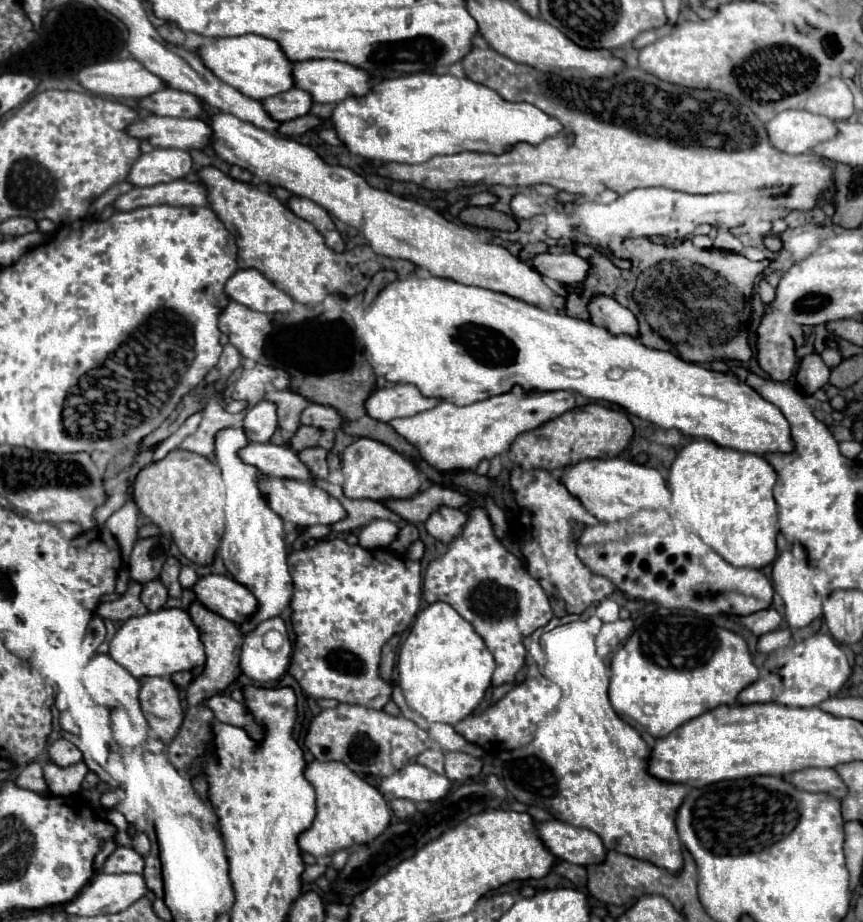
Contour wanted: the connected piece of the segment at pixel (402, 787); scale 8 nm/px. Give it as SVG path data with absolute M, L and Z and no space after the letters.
M408 763L394 775L382 779L380 793L392 801L396 797L410 801L436 801L448 795L452 781L446 775L434 773L418 763Z

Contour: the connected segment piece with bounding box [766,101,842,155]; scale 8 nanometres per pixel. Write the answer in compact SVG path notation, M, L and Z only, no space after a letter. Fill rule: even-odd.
M804 101L804 109L784 109L774 119L770 119L766 123L766 131L768 131L768 141L772 143L772 147L776 147L778 151L784 151L784 153L798 155L798 153L808 153L816 143L832 139L838 133L836 123L842 123L842 121L830 121L822 115L808 113L806 101Z

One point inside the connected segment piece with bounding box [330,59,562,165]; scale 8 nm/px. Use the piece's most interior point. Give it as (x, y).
(409, 119)

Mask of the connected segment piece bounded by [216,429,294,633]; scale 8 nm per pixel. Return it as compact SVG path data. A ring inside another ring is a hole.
M224 429L216 437L216 465L222 469L226 483L226 533L220 541L220 555L226 569L232 573L232 579L248 587L258 601L256 615L252 615L248 623L240 625L240 631L244 633L252 631L252 627L264 619L278 617L280 611L290 603L294 591L286 565L282 519L268 507L264 495L256 487L258 479L262 477L258 469L242 463L238 457L238 449L242 449L246 443L248 439L242 429Z

